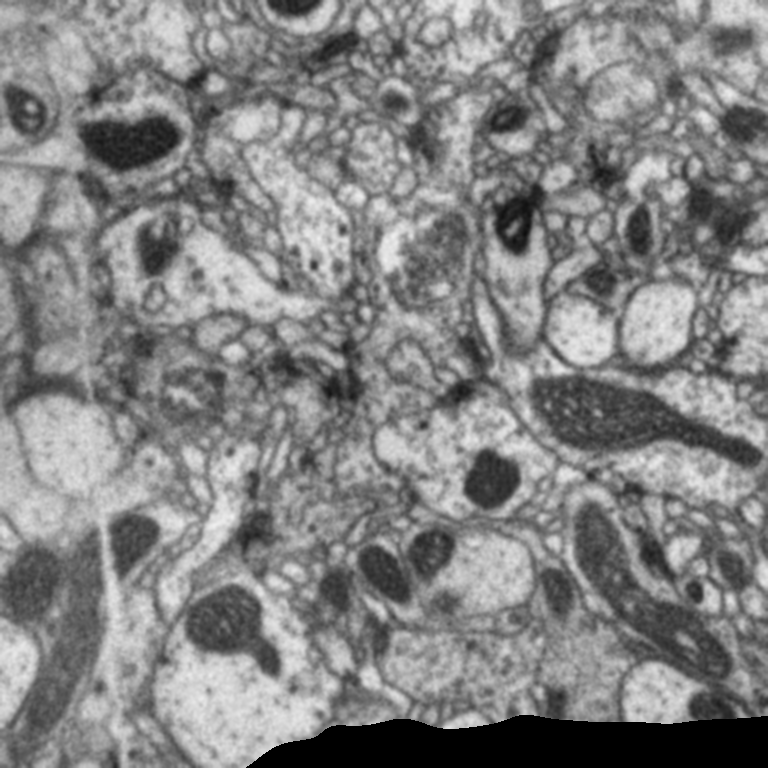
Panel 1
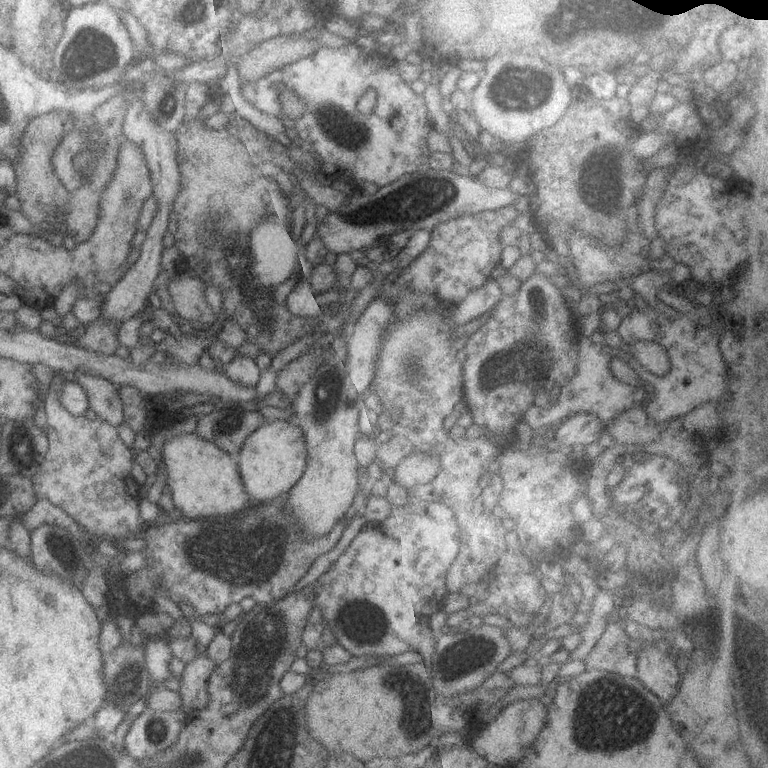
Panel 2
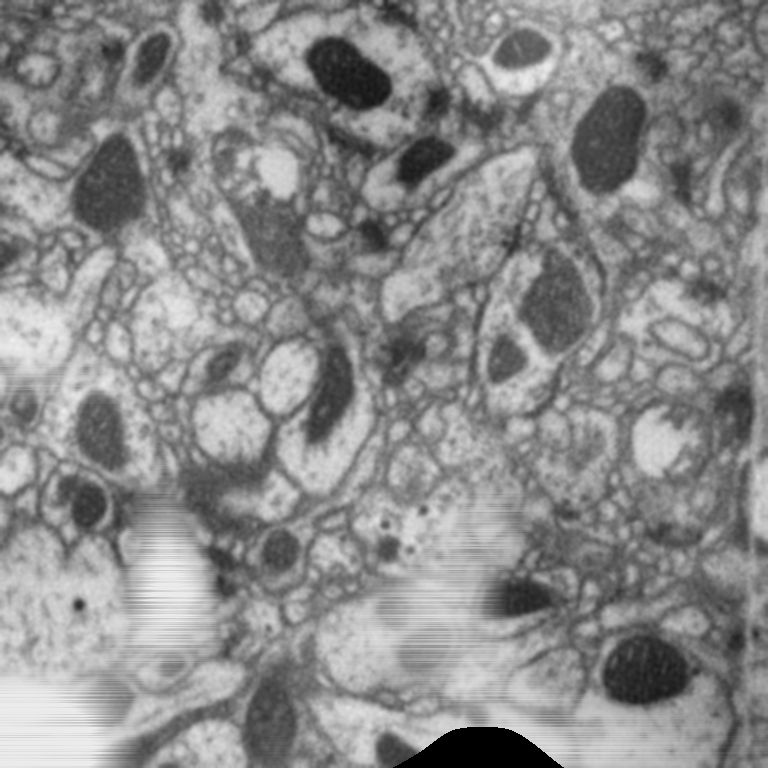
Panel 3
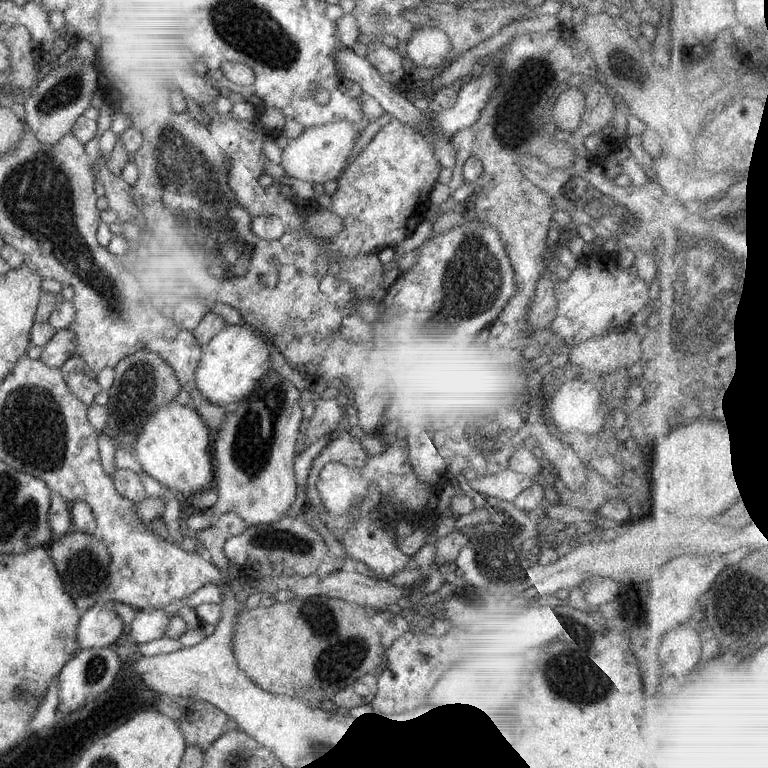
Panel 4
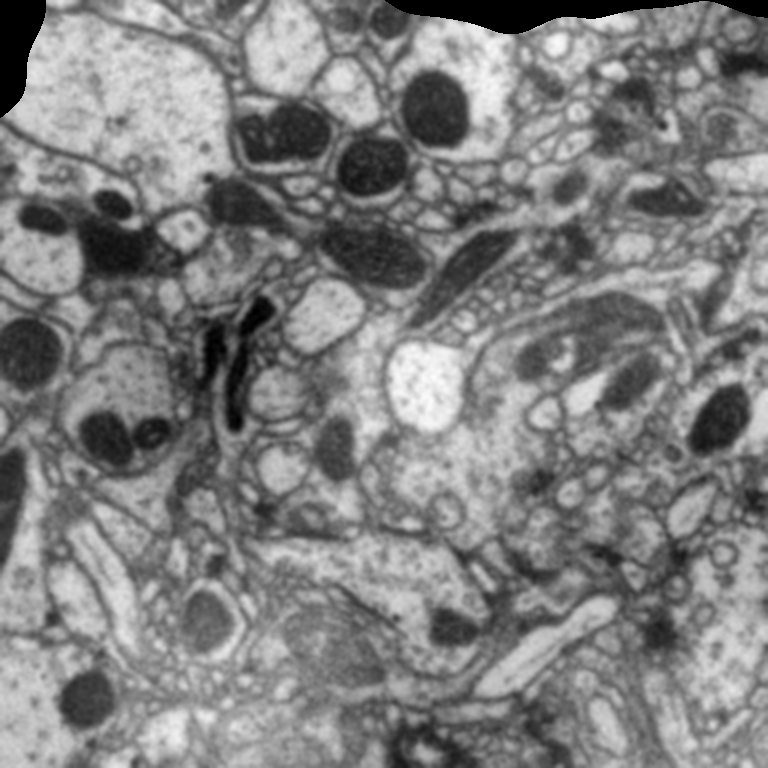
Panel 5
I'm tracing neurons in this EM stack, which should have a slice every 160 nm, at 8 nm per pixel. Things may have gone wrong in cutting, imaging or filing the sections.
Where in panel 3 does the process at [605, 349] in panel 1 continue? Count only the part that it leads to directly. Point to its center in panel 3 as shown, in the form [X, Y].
[289, 376]

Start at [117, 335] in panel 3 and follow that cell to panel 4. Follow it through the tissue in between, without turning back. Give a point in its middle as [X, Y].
[55, 354]

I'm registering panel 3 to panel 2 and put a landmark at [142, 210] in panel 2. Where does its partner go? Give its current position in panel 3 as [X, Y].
[138, 139]

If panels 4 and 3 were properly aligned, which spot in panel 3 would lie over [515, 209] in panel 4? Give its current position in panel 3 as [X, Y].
[608, 241]

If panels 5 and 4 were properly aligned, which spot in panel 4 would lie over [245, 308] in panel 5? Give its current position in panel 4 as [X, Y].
[188, 544]

